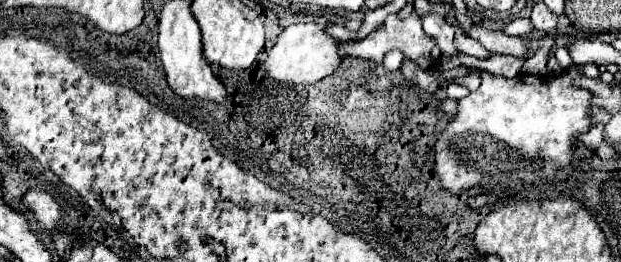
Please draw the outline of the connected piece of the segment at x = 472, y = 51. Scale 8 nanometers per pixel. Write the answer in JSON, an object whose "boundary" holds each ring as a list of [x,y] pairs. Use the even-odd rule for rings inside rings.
{"boundary":[[[457,27],[457,49],[461,49],[461,53],[465,55],[471,55],[471,57],[477,57],[477,59],[489,59],[491,53],[485,51],[477,41],[473,41],[471,37],[467,37],[465,33],[461,33],[461,29]]]}

